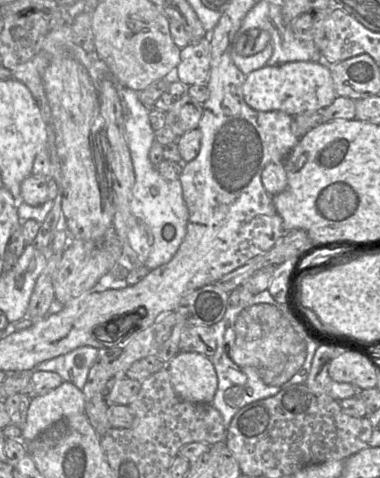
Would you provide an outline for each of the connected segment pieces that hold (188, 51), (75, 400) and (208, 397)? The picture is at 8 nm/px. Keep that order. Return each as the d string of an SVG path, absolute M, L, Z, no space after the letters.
M211 32L198 43L190 43L180 51L177 80L185 86L207 83L211 68Z
M63 382L43 396L31 399L22 440L32 442L64 418L85 413L84 394L74 384Z
M179 352L167 364L175 393L184 401L211 403L218 379L212 361L197 352Z

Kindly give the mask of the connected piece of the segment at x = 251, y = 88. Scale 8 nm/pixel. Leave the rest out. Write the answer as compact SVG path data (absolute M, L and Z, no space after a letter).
M288 62L276 66L264 66L246 76L243 85L246 104L262 112L282 111L293 117L321 110L338 97L332 80L330 66L325 62Z

